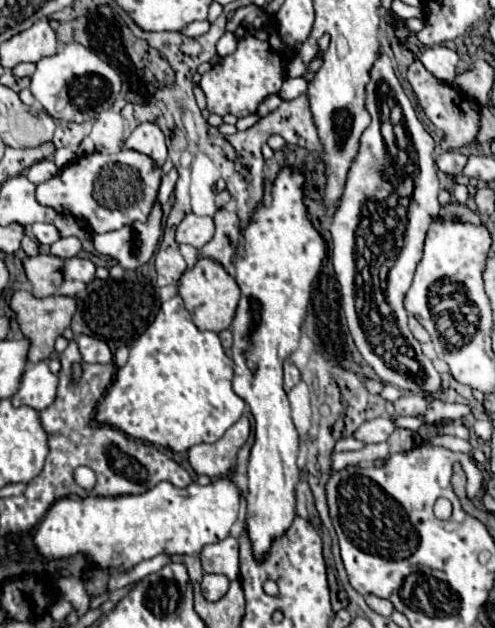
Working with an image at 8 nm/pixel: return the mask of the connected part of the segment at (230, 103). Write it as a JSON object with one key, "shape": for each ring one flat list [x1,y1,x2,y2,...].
{"shape":[[274,24,256,30,252,36,244,36,238,40,238,48,234,54,224,56,220,64,202,74,200,88,206,96,206,108,210,114,234,114,236,118,254,114,258,104,270,96,280,92,280,86,286,78,286,64,294,56,290,48,286,48,274,28]]}

